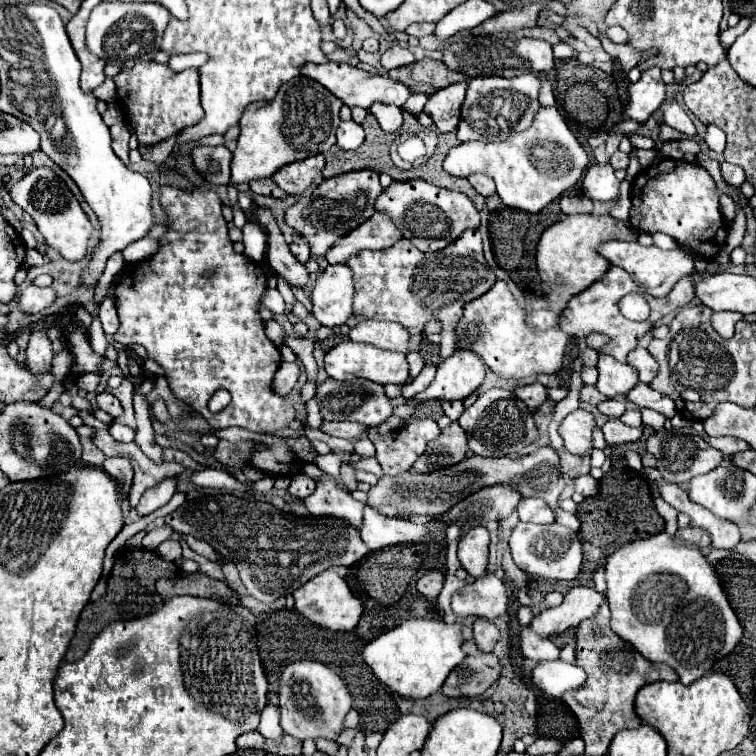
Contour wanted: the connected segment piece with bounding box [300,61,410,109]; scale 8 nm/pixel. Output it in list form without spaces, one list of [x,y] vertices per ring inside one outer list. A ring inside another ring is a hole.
[[[328,61],[324,65],[318,65],[318,63],[304,63],[300,67],[300,73],[304,77],[310,77],[318,83],[322,83],[328,91],[332,91],[338,99],[344,101],[344,105],[348,107],[354,107],[354,105],[360,105],[364,109],[370,109],[372,103],[380,101],[380,103],[388,103],[388,105],[396,105],[396,107],[402,107],[406,103],[406,99],[410,97],[410,89],[406,89],[406,85],[398,83],[398,81],[392,81],[392,79],[384,79],[380,75],[372,75],[372,73],[366,73],[358,67],[352,67],[348,63],[334,63],[334,61]]]

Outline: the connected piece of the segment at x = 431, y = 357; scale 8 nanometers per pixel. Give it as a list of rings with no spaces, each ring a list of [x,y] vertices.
[[[424,337],[420,343],[420,355],[424,357],[426,365],[438,365],[440,363],[440,345],[436,345]]]

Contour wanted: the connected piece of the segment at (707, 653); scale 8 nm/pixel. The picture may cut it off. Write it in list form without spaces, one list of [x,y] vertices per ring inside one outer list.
[[[666,531],[628,543],[612,553],[606,561],[606,603],[610,607],[610,627],[612,631],[628,641],[642,657],[652,663],[666,663],[676,673],[680,683],[690,685],[700,679],[710,667],[726,657],[742,639],[742,625],[734,615],[728,597],[718,581],[716,571],[706,561],[698,547],[688,547],[678,543]]]

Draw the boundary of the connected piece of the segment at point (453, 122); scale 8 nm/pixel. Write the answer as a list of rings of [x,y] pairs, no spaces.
[[[454,83],[430,95],[426,103],[426,115],[434,121],[438,131],[448,133],[456,129],[460,121],[460,107],[464,101],[464,93],[466,93],[466,83]]]

